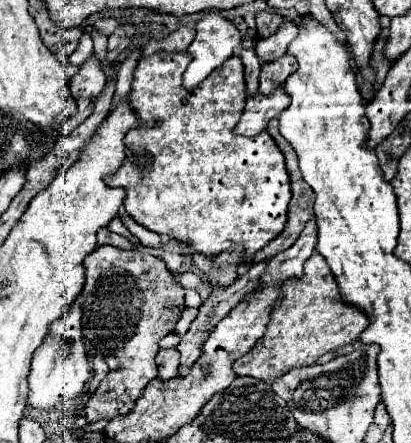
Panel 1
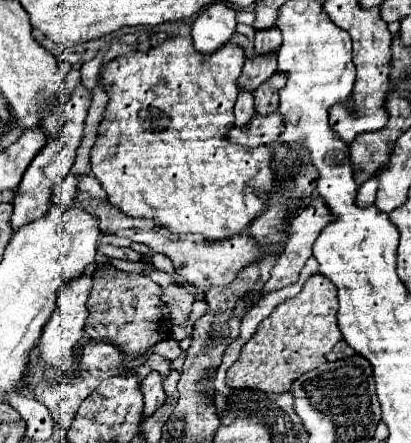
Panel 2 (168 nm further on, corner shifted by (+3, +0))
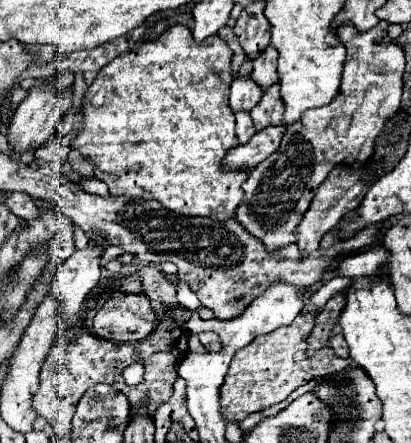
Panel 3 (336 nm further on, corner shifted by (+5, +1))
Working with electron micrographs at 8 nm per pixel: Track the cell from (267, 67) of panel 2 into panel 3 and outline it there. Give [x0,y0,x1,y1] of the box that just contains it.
[231,76,263,110]

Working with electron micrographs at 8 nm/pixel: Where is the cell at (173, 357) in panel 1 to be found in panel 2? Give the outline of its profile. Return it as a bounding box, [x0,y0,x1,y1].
[141,373,165,417]

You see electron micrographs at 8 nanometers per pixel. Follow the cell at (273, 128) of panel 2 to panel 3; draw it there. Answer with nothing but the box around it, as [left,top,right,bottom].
[227,126,285,170]

